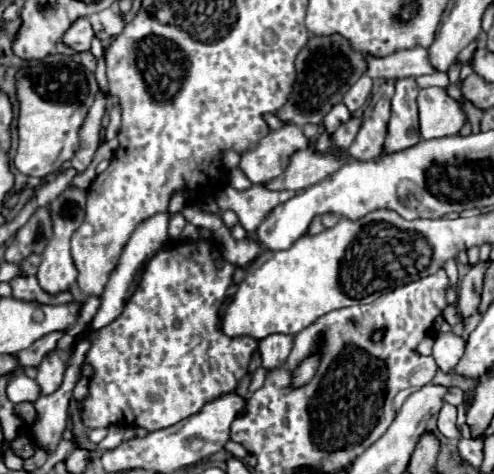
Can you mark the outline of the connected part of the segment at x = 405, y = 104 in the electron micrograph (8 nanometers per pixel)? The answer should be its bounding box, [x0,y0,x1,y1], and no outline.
[384,77,420,153]

